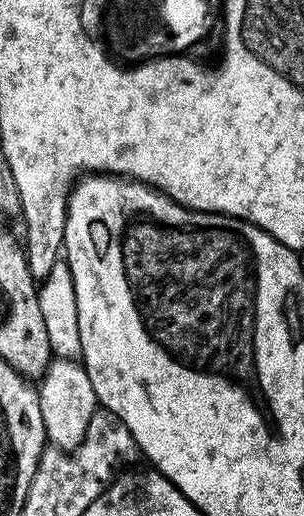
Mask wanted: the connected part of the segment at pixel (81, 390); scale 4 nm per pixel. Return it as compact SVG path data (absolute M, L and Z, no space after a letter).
M53 359L39 381L39 410L43 414L45 439L62 452L72 452L83 442L91 418L99 410L95 386L87 378L87 370L77 360Z

